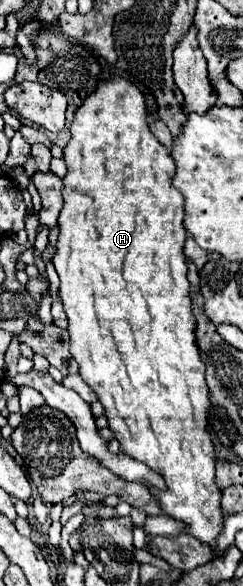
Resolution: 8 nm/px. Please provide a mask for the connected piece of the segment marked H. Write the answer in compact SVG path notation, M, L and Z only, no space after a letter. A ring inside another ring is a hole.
M112 76L106 80L100 80L94 94L90 94L82 106L76 110L72 126L70 126L70 140L64 148L64 162L68 166L68 174L64 176L64 208L58 218L60 226L60 236L56 244L56 254L54 254L54 266L60 276L60 298L68 316L68 332L70 332L70 354L80 366L80 376L84 382L98 394L106 416L110 420L110 428L114 430L116 438L122 444L122 452L132 456L134 460L144 462L150 466L154 472L158 472L164 480L168 490L158 492L152 490L152 494L160 500L164 514L182 520L188 524L186 534L196 536L198 540L214 546L216 536L222 532L222 512L220 512L220 490L214 484L214 444L208 432L208 408L210 408L210 392L204 382L204 364L200 360L200 352L196 348L196 338L194 338L194 328L196 320L190 310L190 290L188 290L188 266L186 266L186 256L184 256L184 240L186 240L186 228L182 226L184 222L184 202L182 194L172 186L174 178L174 160L170 158L170 152L166 146L158 142L158 138L150 132L148 126L148 110L146 110L146 100L144 94L126 78Z

